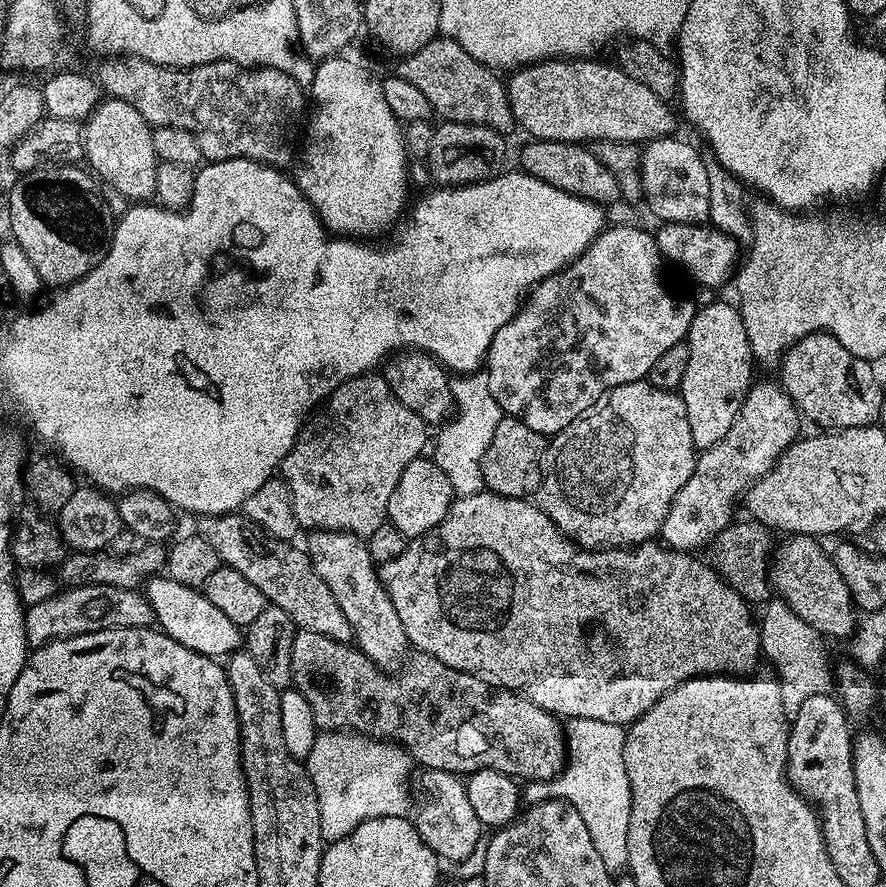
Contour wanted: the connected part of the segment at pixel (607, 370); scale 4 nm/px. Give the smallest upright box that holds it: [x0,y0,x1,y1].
[486,226,698,438]

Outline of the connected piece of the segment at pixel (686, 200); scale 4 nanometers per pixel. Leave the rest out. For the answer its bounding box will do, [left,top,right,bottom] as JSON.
[640,138,710,224]

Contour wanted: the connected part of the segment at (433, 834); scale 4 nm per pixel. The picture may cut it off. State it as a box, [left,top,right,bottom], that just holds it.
[414,768,481,861]

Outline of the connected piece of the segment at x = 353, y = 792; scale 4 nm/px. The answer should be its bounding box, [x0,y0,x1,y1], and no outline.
[306,730,414,842]

